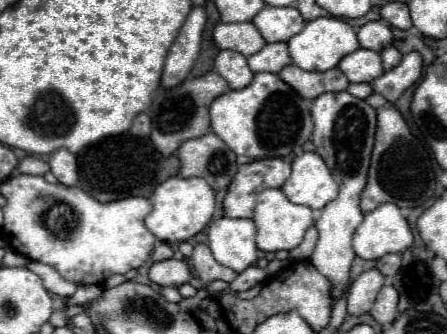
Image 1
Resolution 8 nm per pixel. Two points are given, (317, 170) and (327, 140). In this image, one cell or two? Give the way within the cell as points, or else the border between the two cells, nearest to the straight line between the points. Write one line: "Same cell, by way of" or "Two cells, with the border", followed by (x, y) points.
Two cells, with the border (316, 152), (323, 158), (323, 161), (325, 161), (339, 184), (337, 198), (329, 201), (318, 212)

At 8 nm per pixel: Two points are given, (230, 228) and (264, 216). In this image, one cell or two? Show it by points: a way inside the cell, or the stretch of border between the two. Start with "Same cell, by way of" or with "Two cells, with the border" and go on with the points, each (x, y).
Two cells, with the border (253, 217), (253, 221), (255, 221), (255, 225), (257, 225), (257, 247), (260, 249), (260, 252), (262, 254)

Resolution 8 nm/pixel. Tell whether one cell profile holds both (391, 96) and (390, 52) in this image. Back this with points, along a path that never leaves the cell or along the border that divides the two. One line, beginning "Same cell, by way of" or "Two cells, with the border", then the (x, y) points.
Two cells, with the border (384, 72), (394, 69), (397, 65), (399, 65), (399, 63), (402, 61), (402, 55)

